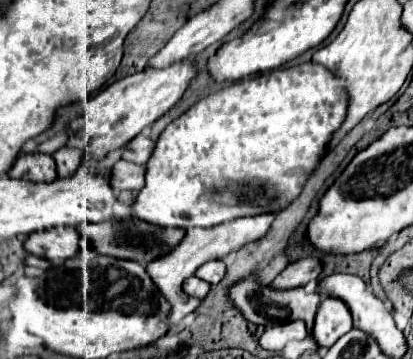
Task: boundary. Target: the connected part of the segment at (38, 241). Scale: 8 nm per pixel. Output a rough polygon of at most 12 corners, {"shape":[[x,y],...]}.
{"shape":[[76,227],[34,231],[24,249],[48,261],[82,249]]}

